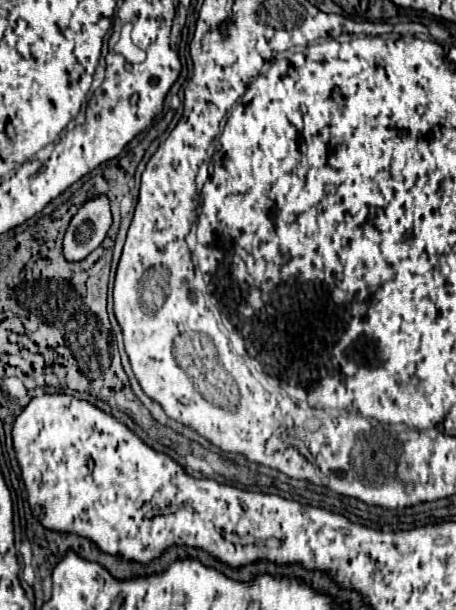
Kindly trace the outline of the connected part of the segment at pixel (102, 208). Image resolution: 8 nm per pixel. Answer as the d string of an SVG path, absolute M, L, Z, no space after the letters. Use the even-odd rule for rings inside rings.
M105 193L91 197L71 219L63 239L63 251L69 261L85 259L95 247L101 245L111 227L111 205Z

